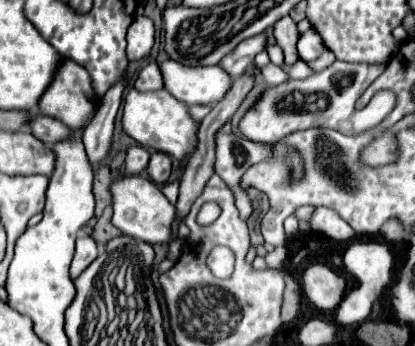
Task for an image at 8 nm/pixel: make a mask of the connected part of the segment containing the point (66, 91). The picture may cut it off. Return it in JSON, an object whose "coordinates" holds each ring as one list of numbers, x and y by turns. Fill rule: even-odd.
{"coordinates":[[64,58,56,68,50,86,44,90,44,96,40,96,38,110,46,116,60,120,68,128,84,128,92,118,94,108,96,104,92,104,92,86,90,86,88,74,84,72,84,68,80,68,80,64]]}

